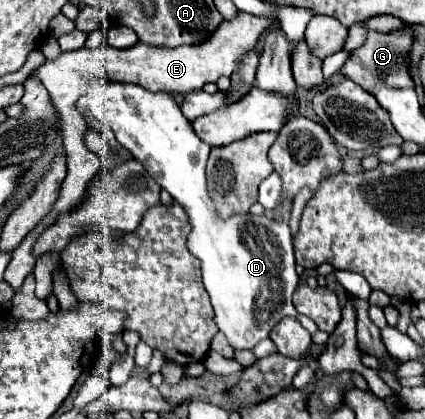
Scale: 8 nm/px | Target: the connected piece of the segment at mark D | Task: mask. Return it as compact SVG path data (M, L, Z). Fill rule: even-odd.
M104 79L92 81L84 97L92 111L104 111L118 143L130 149L148 175L188 213L192 225L188 249L202 263L204 287L214 307L214 321L230 345L234 349L252 349L258 341L270 335L280 319L288 315L296 315L311 334L318 331L316 324L296 313L292 305L292 293L296 291L300 277L294 263L288 215L284 223L252 213L232 215L228 219L218 215L206 185L210 145L196 135L174 97L170 93L152 93L134 83L108 83Z

